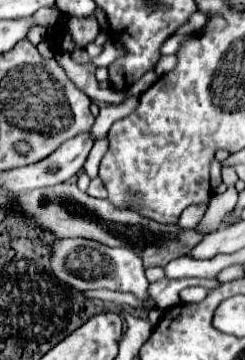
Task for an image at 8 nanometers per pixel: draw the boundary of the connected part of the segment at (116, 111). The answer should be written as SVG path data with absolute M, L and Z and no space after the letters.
M131 97L131 99L125 101L125 105L105 105L105 107L101 107L99 115L95 119L95 125L91 127L93 137L101 139L103 135L107 135L107 131L111 129L111 125L117 119L123 119L123 117L127 117L129 113L133 113L137 109L137 103L139 103L139 99Z

